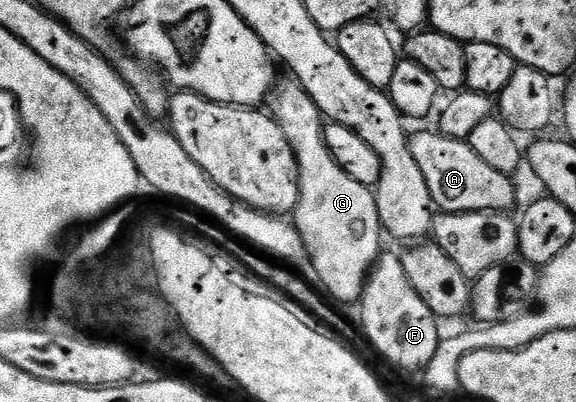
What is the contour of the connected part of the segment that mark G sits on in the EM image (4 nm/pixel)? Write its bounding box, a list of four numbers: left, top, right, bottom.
[266,81,382,304]

